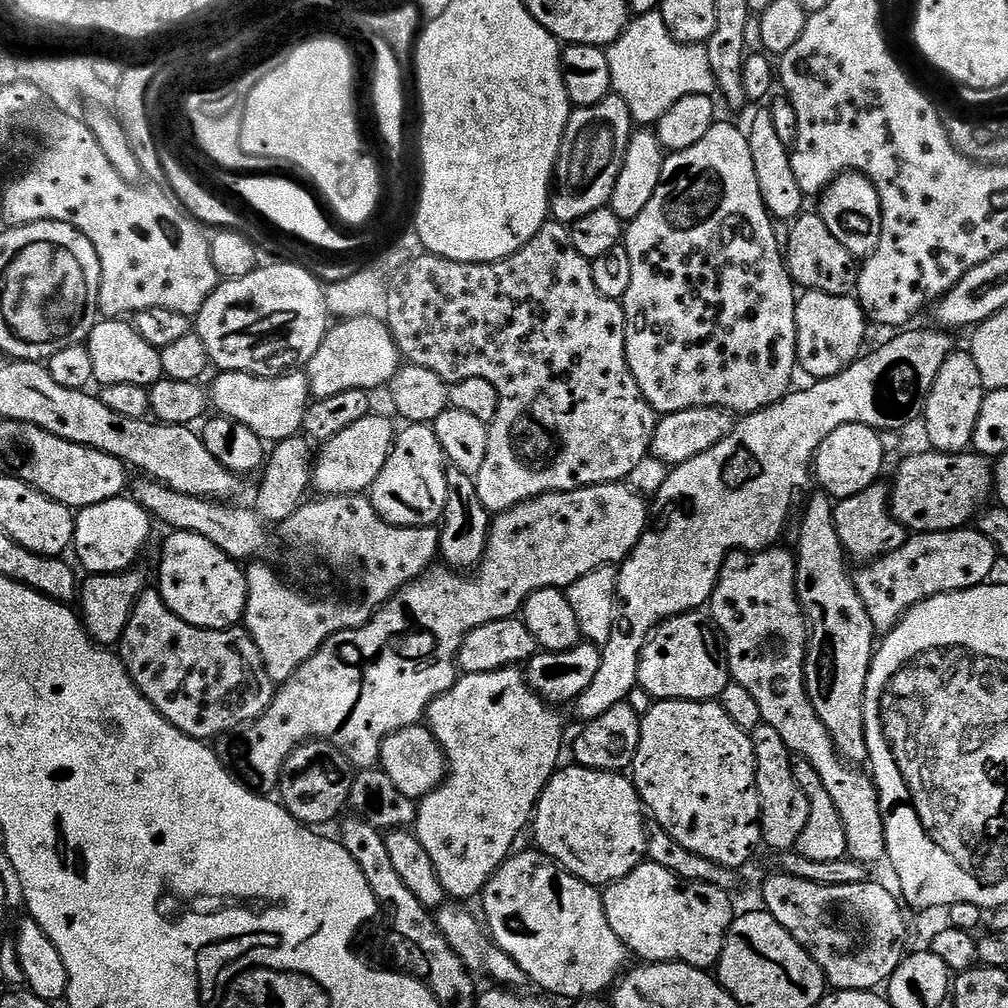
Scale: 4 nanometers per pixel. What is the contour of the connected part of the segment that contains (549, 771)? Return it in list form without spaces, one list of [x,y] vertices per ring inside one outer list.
[[[513,666],[494,670],[486,674],[464,674],[456,681],[456,685],[450,690],[446,690],[437,700],[432,701],[426,713],[426,726],[434,734],[436,741],[440,743],[440,748],[444,752],[446,761],[446,775],[443,782],[435,790],[428,793],[419,801],[416,809],[416,822],[414,831],[422,846],[426,846],[426,854],[430,854],[430,862],[434,862],[434,870],[438,874],[438,882],[442,882],[445,893],[453,901],[468,902],[471,896],[479,897],[484,888],[490,882],[490,878],[500,869],[501,864],[513,855],[517,847],[516,839],[520,836],[520,831],[529,827],[530,821],[536,810],[536,803],[540,800],[540,795],[548,779],[558,771],[560,760],[560,747],[564,744],[564,720],[559,716],[557,709],[553,705],[547,704],[537,692],[532,691],[525,673],[519,667]]]

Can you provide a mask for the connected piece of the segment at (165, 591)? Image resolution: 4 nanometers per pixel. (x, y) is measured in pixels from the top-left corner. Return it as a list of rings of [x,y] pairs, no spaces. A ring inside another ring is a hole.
[[[193,532],[167,533],[160,548],[160,597],[190,626],[199,628],[234,628],[244,619],[248,587],[245,569],[218,550],[214,542]]]

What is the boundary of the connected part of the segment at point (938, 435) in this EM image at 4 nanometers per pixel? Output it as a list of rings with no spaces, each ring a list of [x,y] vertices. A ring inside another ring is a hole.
[[[971,351],[951,352],[946,362],[942,362],[942,370],[938,370],[938,378],[934,378],[934,386],[928,391],[922,417],[924,432],[935,451],[966,452],[972,448],[974,426],[978,426],[978,410],[982,410],[985,391],[982,374],[978,374]]]

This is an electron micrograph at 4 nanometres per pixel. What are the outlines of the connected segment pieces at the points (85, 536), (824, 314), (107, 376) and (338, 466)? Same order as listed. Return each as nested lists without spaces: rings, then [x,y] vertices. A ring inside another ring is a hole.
[[[117,498],[86,506],[75,513],[76,538],[74,553],[80,559],[79,567],[93,576],[111,576],[114,572],[127,572],[148,544],[153,517],[134,498]]]
[[[805,291],[796,302],[796,363],[813,381],[842,374],[865,351],[864,335],[870,329],[860,301],[851,295],[835,296]]]
[[[97,319],[88,335],[86,347],[90,350],[90,362],[94,365],[92,379],[97,385],[127,382],[149,389],[164,375],[160,349],[150,346],[150,342],[146,342],[146,338],[142,338],[142,334],[138,334],[138,330],[127,319]]]
[[[370,414],[362,422],[354,422],[342,434],[323,441],[319,445],[312,465],[312,488],[320,496],[354,496],[364,494],[371,489],[374,478],[382,474],[386,458],[396,440],[397,425],[392,425],[384,416]]]

